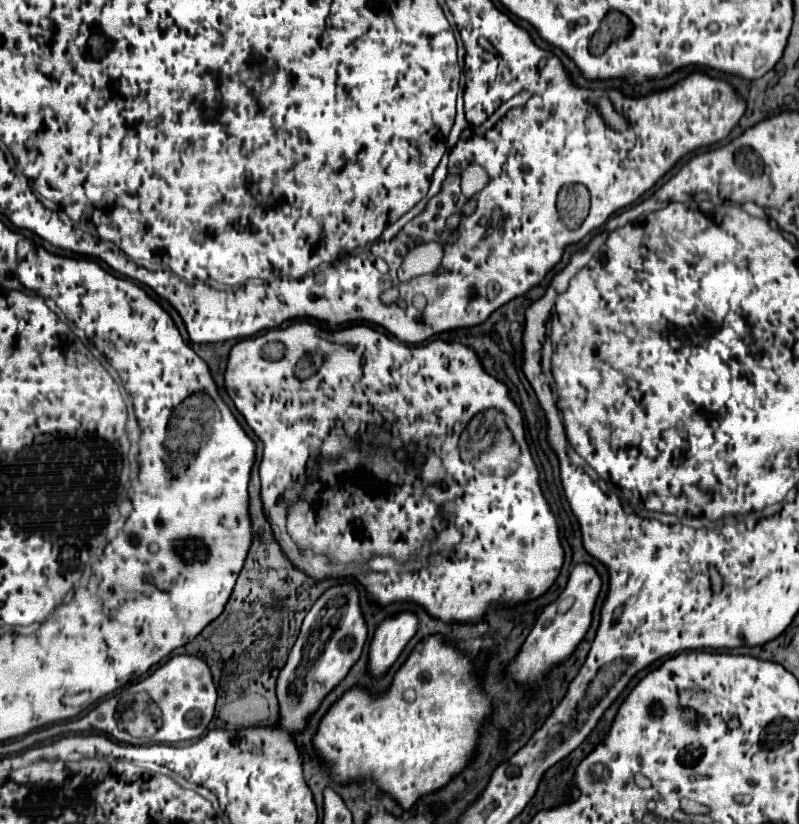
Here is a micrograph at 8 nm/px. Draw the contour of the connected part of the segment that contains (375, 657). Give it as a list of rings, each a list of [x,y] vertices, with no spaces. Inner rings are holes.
[[[403,610],[397,616],[385,618],[373,636],[369,650],[369,672],[373,676],[381,676],[389,670],[389,666],[397,660],[405,644],[417,632],[417,614],[411,610]]]

